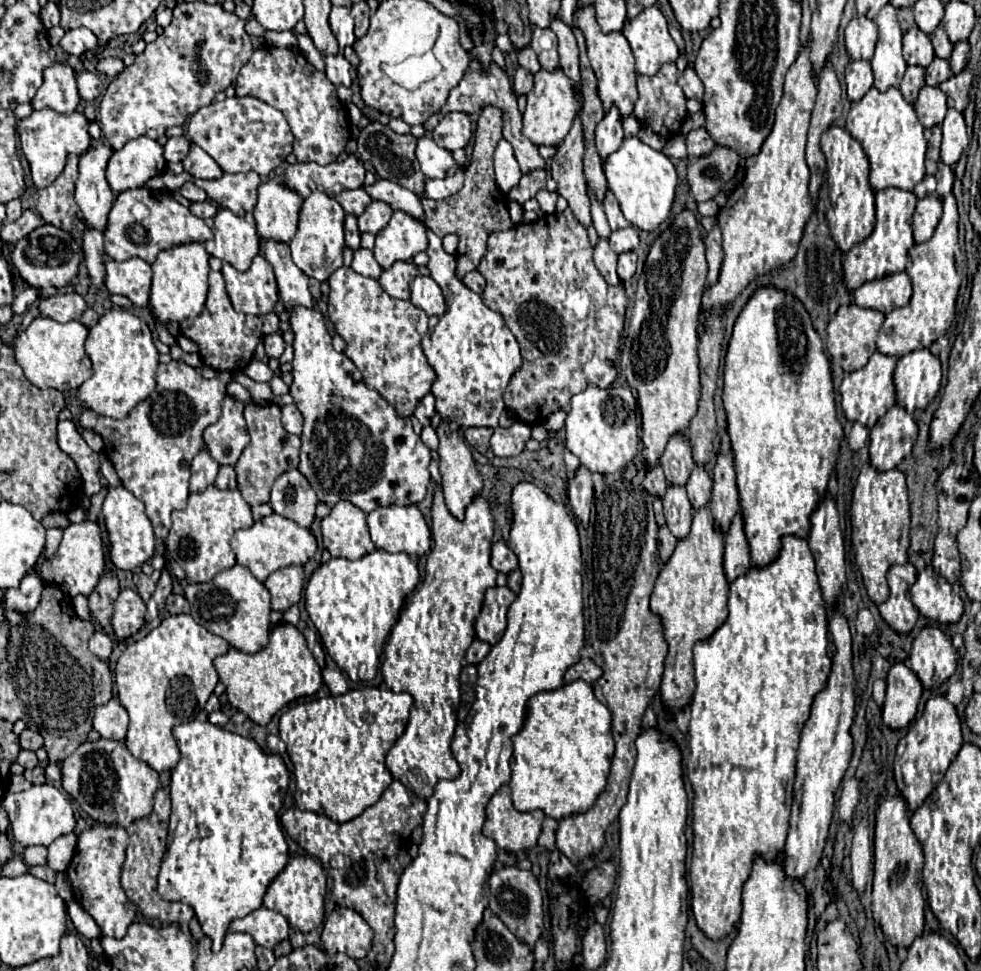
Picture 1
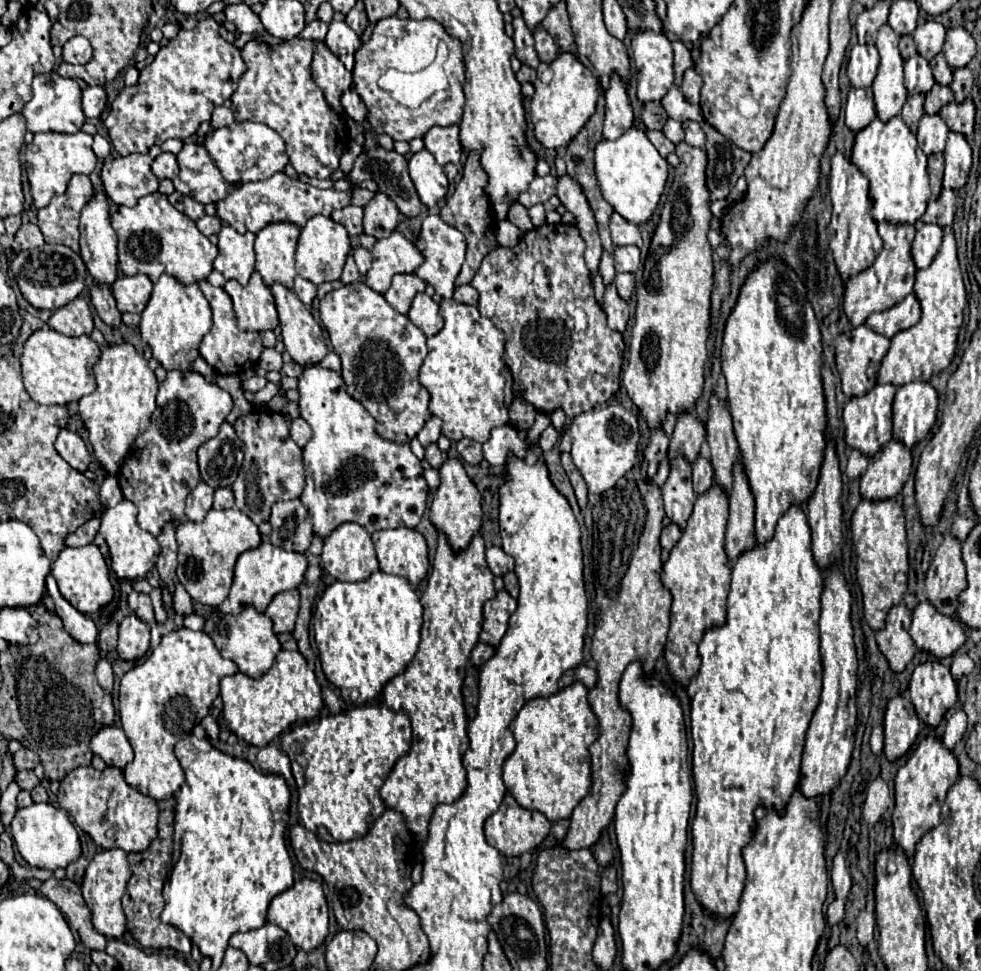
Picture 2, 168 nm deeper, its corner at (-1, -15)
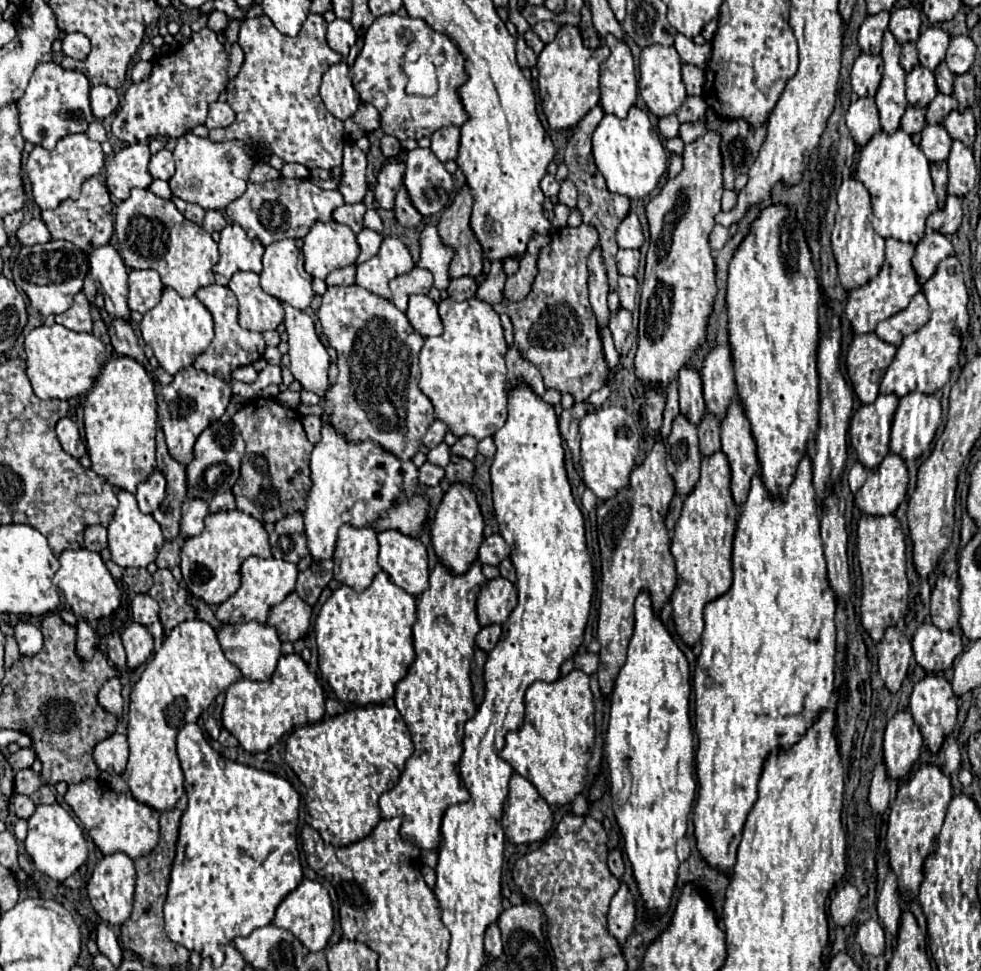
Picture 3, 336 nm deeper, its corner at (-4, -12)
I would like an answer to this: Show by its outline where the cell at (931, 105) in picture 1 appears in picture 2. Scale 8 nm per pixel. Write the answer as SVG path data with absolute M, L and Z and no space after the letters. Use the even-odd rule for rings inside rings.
M924 114L918 126L918 144L926 154L942 152L946 146L946 136L948 136L948 126L940 118L940 114Z

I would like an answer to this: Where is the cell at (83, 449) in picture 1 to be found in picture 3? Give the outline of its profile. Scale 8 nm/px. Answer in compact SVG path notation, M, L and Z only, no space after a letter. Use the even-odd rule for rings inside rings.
M63 417L63 419L59 419L55 431L57 431L57 439L59 439L61 447L63 447L69 455L73 455L75 459L79 459L79 457L85 455L87 449L85 449L83 441L81 441L79 427L75 425L75 421L71 421L69 417Z

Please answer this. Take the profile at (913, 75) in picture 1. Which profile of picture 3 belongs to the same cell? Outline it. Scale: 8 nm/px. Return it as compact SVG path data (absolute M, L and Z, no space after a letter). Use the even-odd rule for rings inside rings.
M909 107L901 119L901 129L919 145L921 141L921 131L925 127L925 109L921 107Z

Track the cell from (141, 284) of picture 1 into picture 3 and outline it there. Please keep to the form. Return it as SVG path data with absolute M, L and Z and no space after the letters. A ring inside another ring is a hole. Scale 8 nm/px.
M131 269L129 271L129 307L139 313L147 313L153 309L161 295L163 295L165 285L159 279L159 273L153 269Z

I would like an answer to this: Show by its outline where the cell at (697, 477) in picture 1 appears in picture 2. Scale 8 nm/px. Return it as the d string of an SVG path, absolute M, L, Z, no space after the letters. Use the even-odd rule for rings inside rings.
M702 456L692 466L692 482L694 482L694 488L696 488L696 496L702 496L714 484L714 480L712 480L712 466Z

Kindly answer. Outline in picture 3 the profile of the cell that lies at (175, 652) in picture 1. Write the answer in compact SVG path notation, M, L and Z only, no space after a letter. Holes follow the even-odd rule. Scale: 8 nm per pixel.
M191 619L179 623L163 641L161 649L151 657L147 663L141 679L131 691L131 705L129 705L129 725L127 725L127 739L129 739L129 763L127 769L123 771L123 779L129 785L129 791L133 799L137 799L143 805L153 807L155 811L167 811L173 809L183 795L183 771L179 765L177 757L177 733L185 723L197 721L197 717L211 705L211 701L225 691L231 683L239 681L243 675L241 671L227 661L219 647L219 639L215 629L201 621L201 619Z

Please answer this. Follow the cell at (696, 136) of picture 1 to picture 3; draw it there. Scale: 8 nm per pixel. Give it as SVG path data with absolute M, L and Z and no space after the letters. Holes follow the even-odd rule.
M687 97L687 99L683 101L683 107L681 107L681 111L677 113L677 117L679 117L681 123L699 121L701 117L705 117L705 111L707 111L707 105L705 105L703 97Z

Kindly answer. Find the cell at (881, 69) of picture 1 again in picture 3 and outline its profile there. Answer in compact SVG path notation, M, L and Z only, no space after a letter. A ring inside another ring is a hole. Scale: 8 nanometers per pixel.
M885 31L881 51L885 71L879 91L875 95L875 103L881 117L881 127L887 129L887 133L895 133L895 129L899 129L899 121L909 105L905 99L905 71L899 65L899 53L901 45L889 31Z

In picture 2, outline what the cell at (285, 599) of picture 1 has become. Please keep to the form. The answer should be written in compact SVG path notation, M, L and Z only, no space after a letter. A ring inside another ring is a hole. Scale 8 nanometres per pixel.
M284 590L272 598L266 614L274 622L274 632L292 632L300 608L300 590Z

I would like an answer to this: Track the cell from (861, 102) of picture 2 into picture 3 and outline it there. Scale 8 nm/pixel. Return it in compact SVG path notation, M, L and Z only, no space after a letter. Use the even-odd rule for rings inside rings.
M857 97L847 115L847 127L859 147L863 147L875 133L879 133L879 113L875 107L875 101L871 97Z

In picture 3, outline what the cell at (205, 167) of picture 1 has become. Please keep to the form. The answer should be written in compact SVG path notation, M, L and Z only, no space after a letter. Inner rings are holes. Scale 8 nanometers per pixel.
M185 133L177 139L177 147L173 151L175 157L175 173L169 179L171 191L175 197L197 203L205 211L211 209L225 209L231 201L239 199L243 195L243 189L247 187L249 173L255 165L251 159L251 147L245 141L221 141L213 143L211 139L201 139L193 133Z

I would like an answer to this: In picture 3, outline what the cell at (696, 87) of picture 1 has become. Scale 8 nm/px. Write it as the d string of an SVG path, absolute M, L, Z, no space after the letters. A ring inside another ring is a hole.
M683 65L683 83L687 87L687 95L701 95L705 83L705 71L695 65Z

